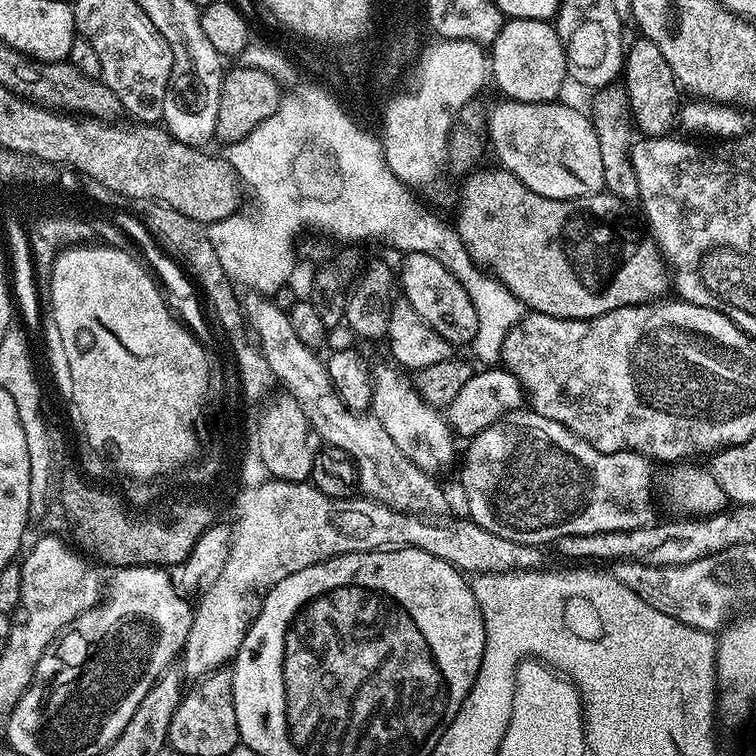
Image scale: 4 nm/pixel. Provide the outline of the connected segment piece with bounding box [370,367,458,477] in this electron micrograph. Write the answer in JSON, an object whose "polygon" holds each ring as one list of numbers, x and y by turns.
{"polygon":[[380,368,374,373,371,381,371,415,382,422,386,434,394,438,394,446,398,446,398,450,402,450,402,454,406,454,406,458,410,458,414,466,422,469,427,476,435,477,436,472,444,472,451,466,455,456,457,459,458,448,456,452,454,433,449,428,447,419,421,398,409,379,405,380,405,373,392,368]]}

